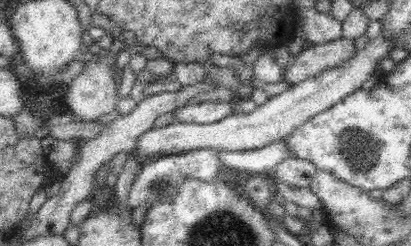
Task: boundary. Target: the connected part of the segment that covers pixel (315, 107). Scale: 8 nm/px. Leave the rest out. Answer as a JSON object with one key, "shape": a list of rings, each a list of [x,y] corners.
{"shape":[[[378,35],[374,40],[363,45],[363,49],[355,51],[355,55],[340,66],[319,72],[313,77],[289,86],[277,95],[270,96],[264,104],[257,106],[251,113],[230,114],[212,124],[173,122],[160,128],[148,129],[148,132],[138,136],[138,140],[134,140],[132,150],[128,150],[126,156],[146,161],[157,154],[174,156],[176,153],[200,148],[214,148],[228,152],[262,148],[270,142],[286,138],[306,120],[328,110],[344,96],[360,88],[370,76],[370,72],[378,66],[378,60],[386,57],[393,48],[394,45],[388,39]]]}

